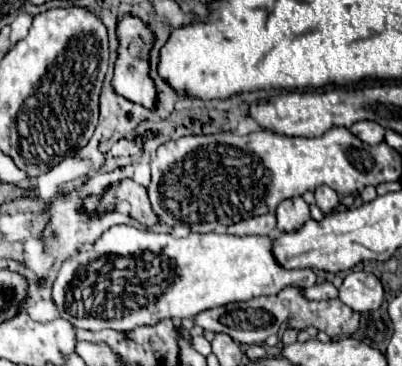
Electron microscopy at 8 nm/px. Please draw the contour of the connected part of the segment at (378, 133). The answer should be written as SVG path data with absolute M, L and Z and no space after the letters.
M359 121L351 125L351 133L369 145L379 145L383 141L385 129L375 121Z

